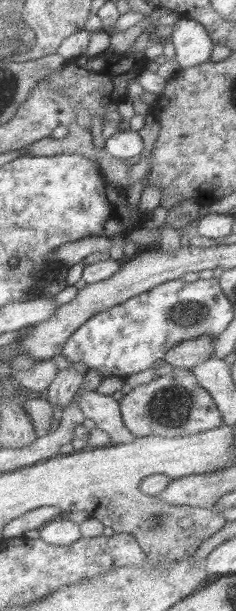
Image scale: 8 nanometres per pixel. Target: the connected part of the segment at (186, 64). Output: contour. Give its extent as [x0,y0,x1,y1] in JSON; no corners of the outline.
[169,18,216,69]

